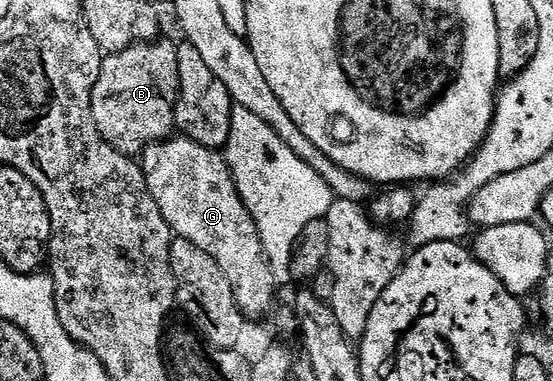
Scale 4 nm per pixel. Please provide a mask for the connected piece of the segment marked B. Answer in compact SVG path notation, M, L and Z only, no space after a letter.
M162 38L155 42L134 43L121 52L109 55L100 65L100 77L92 87L94 126L98 126L98 134L102 134L104 142L126 158L139 157L145 148L173 135L176 128L176 97L180 91L176 50L175 43Z

